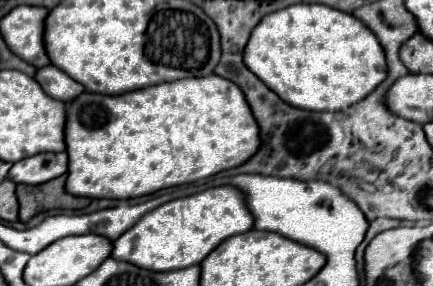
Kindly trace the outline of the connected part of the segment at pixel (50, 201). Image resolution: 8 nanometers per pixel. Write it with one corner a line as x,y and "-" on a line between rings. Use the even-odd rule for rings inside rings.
62,175
54,181
48,181
44,185
38,185
38,187
18,185
16,187
16,197
20,203
18,221
28,221
40,209
50,209
50,207
84,209
90,203
88,197
74,197
74,195
66,193
64,183
66,183
66,175

